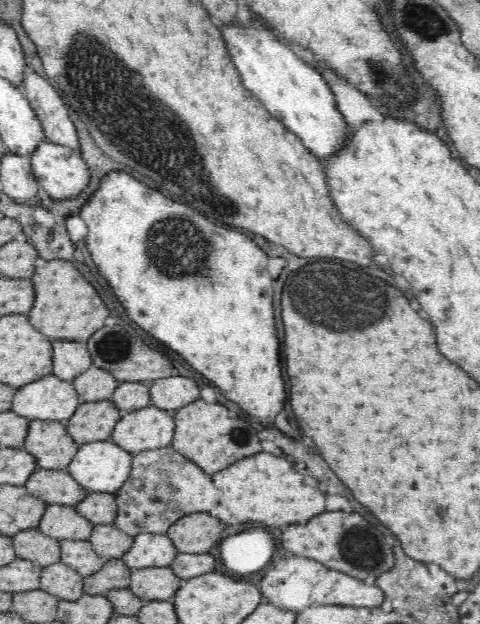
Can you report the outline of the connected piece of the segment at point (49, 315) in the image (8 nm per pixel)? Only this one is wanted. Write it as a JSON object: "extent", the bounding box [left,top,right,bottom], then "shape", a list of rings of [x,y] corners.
{"extent":[27,259,110,342],"shape":[[[63,259],[47,260],[44,267],[38,267],[32,273],[34,303],[27,313],[27,321],[46,338],[85,342],[94,335],[94,331],[102,329],[106,319],[110,321],[110,313],[100,294],[84,279],[82,273],[74,267],[73,261]]]}

